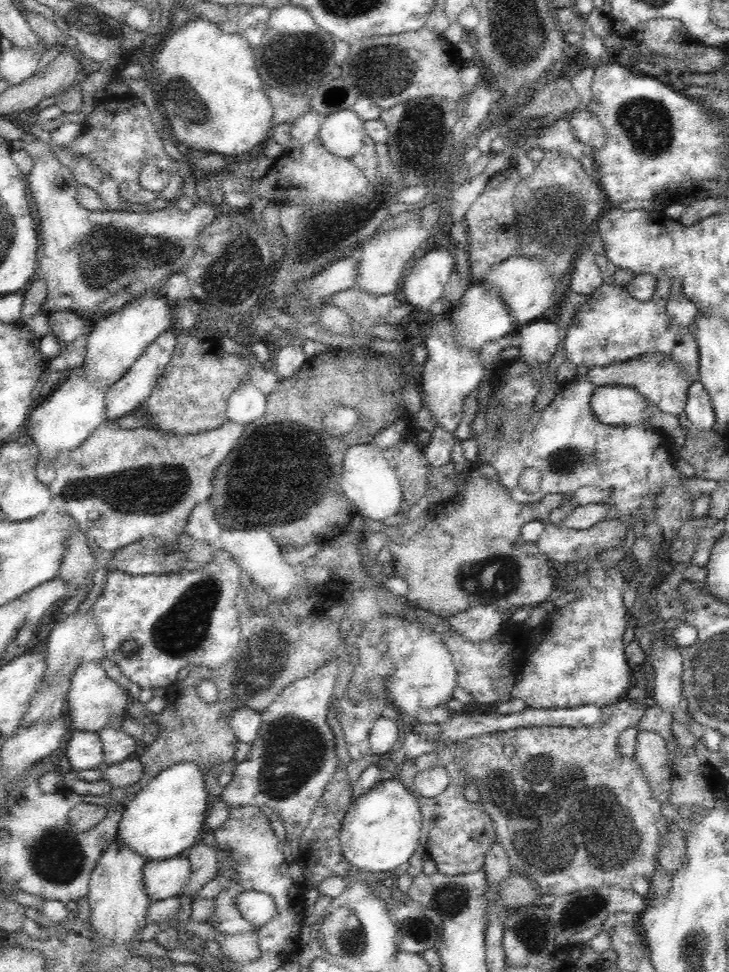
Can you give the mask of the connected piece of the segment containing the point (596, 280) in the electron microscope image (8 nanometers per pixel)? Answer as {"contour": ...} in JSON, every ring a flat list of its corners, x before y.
{"contour":[[592,251,580,252,574,261,570,290,588,297,603,283,601,273]]}

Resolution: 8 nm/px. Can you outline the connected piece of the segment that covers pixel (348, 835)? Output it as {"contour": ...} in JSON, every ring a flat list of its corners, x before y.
{"contour":[[385,775,368,792,349,804,341,822,339,843,348,863,359,870,394,874,395,869,409,862,422,830,422,813,410,789,396,776]]}

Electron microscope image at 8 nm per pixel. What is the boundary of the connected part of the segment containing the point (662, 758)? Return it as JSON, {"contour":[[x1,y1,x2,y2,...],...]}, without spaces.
{"contour":[[638,729,634,759,647,777,654,800,667,804,672,773,666,740,658,733]]}

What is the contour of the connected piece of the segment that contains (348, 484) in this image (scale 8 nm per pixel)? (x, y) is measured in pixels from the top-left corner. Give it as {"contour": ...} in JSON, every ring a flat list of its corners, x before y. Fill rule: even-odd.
{"contour":[[356,444,352,446,343,458,341,470,341,488,344,495,359,513,375,521,381,521,399,513,403,502,403,492,400,481,384,456,384,450,375,448,375,445]]}

